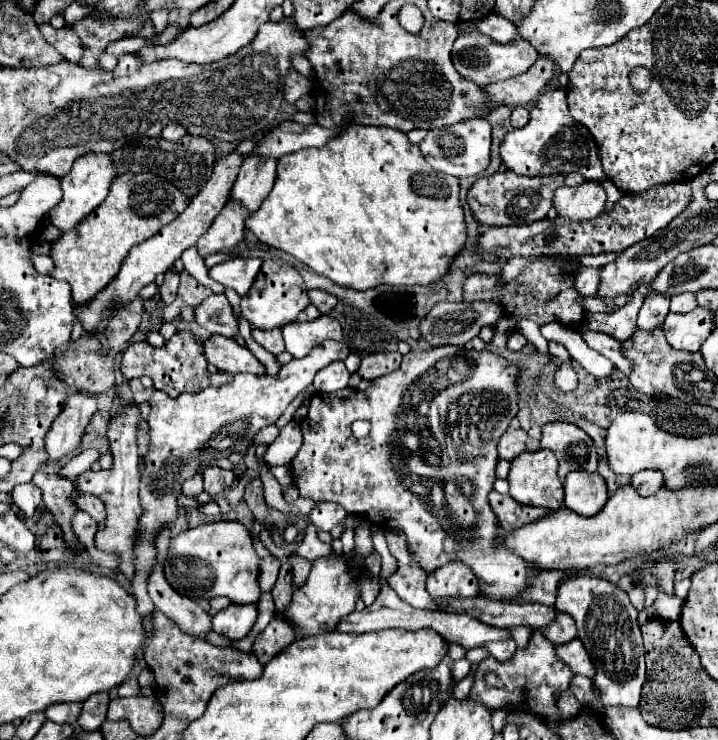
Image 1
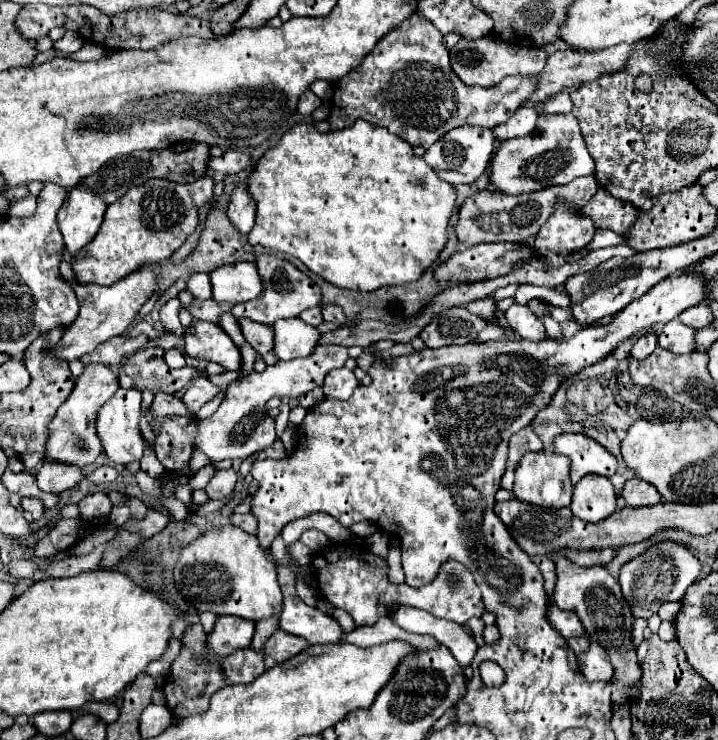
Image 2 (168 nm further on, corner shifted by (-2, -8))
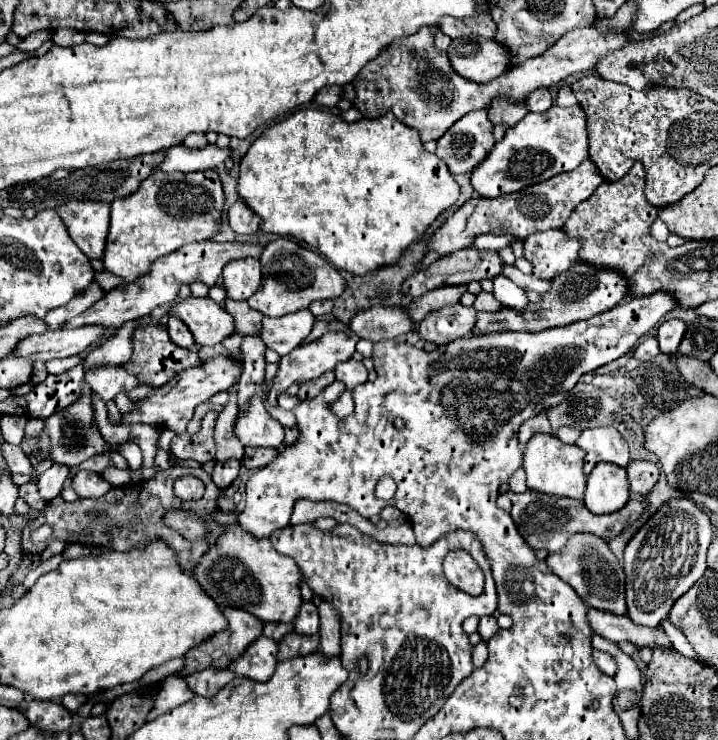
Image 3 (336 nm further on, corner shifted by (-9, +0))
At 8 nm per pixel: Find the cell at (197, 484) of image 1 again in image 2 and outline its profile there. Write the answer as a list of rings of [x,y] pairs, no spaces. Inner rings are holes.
[[[210,463],[210,465],[202,467],[196,475],[192,475],[192,477],[190,477],[190,485],[192,485],[192,489],[204,489],[206,483],[210,481],[210,477],[214,475],[214,471],[216,471],[216,467]]]

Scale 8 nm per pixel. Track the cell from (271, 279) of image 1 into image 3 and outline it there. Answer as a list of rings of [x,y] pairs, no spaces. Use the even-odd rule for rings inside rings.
[[[279,237],[267,243],[259,261],[263,267],[263,283],[257,293],[247,299],[247,303],[251,309],[267,317],[283,317],[309,307],[317,299],[335,299],[343,293],[345,279],[337,273],[337,269],[329,265],[321,255],[305,245],[299,245],[297,241]]]

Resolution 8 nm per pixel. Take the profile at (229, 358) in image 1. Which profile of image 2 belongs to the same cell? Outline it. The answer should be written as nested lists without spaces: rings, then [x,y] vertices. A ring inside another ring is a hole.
[[[194,321],[186,331],[186,355],[222,365],[226,371],[240,369],[240,351],[232,339],[212,321]]]

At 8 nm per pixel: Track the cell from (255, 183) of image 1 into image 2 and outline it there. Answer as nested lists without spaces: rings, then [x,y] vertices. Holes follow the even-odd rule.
[[[242,183],[240,187],[236,187],[236,191],[232,193],[232,199],[230,199],[230,205],[228,205],[226,213],[228,213],[230,223],[242,235],[248,235],[252,231],[254,215],[256,215],[256,201],[252,197],[248,197],[246,183]]]

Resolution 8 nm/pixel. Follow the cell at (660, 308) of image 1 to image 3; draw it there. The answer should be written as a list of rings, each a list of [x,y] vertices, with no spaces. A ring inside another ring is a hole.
[[[647,337],[647,339],[643,339],[639,345],[637,345],[637,349],[635,349],[635,357],[639,359],[639,361],[649,361],[649,359],[653,359],[653,357],[657,357],[661,351],[659,351],[659,343],[657,343],[657,339],[655,337]]]

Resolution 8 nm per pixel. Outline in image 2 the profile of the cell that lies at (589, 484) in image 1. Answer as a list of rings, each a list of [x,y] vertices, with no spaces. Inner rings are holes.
[[[588,475],[574,487],[572,513],[588,523],[598,523],[616,511],[616,491],[608,477]]]

